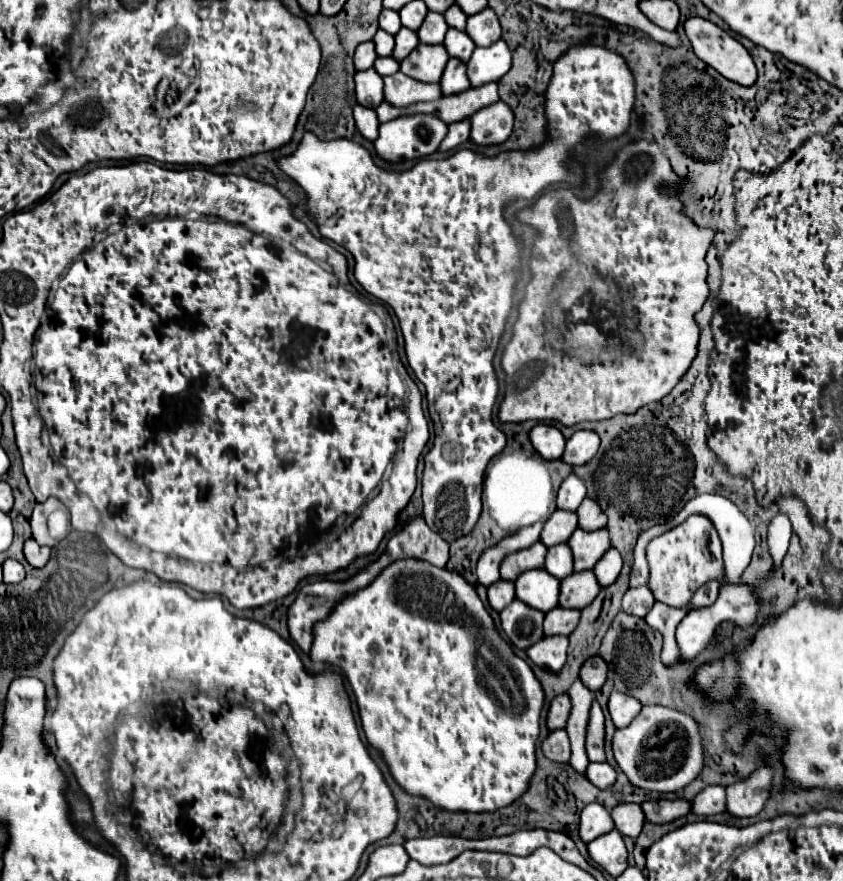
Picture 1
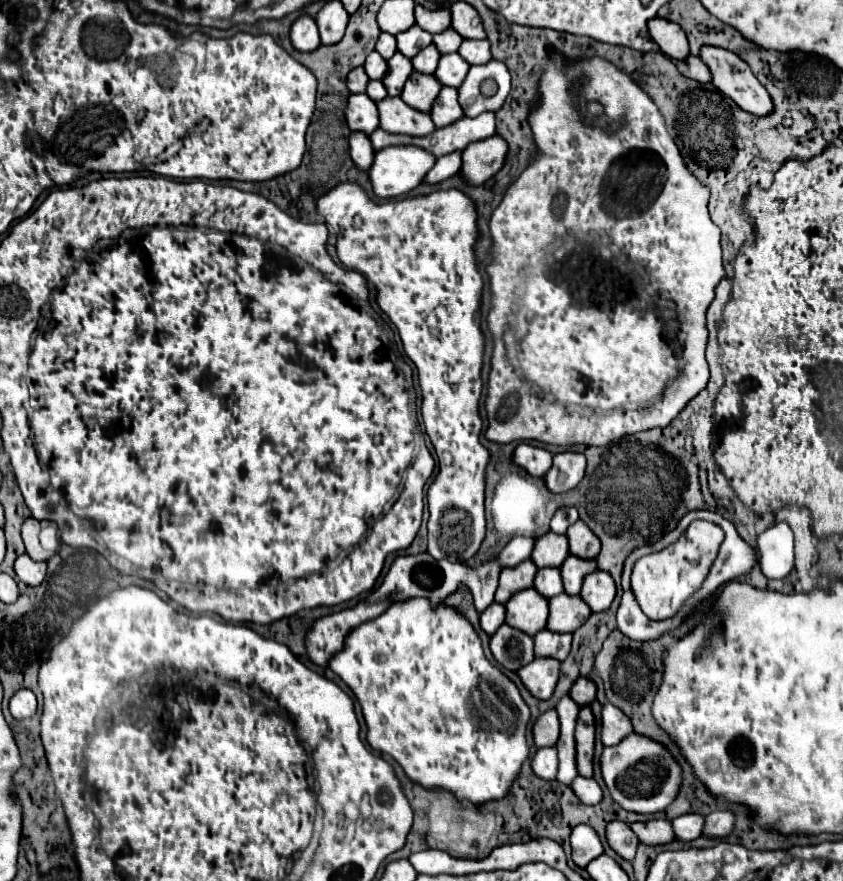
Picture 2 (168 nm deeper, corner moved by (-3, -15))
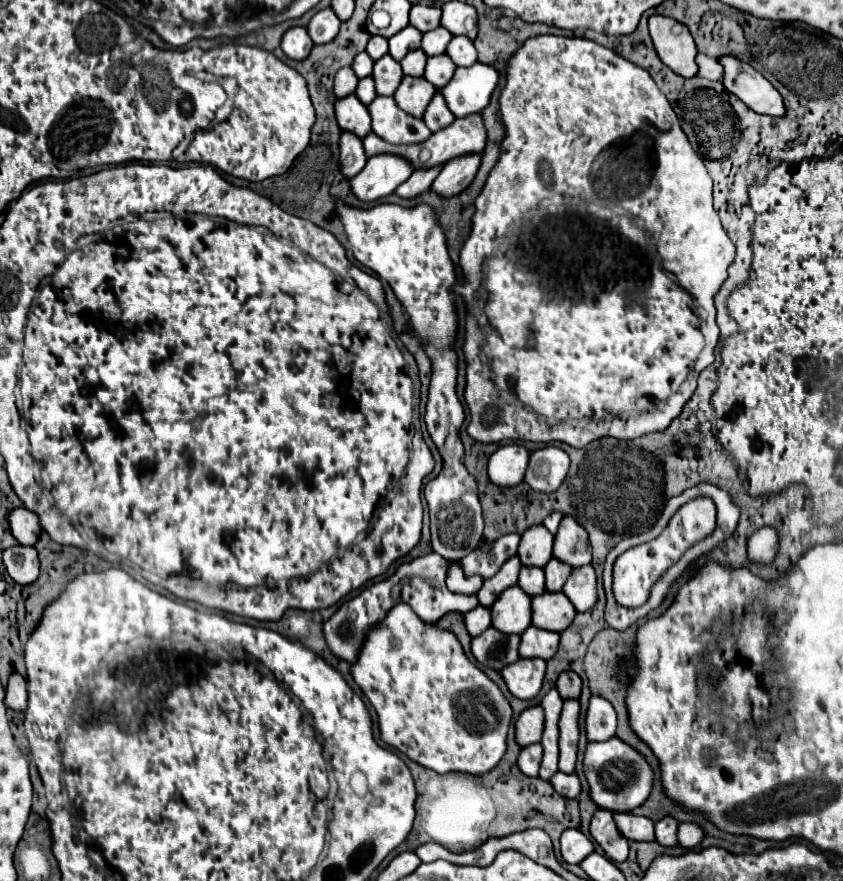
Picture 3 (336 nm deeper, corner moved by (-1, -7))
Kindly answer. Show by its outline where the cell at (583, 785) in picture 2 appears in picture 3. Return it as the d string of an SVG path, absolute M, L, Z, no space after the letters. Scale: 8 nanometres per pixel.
M556 772L556 774L550 778L550 784L552 784L552 788L554 788L560 796L578 798L578 794L580 794L580 780L578 780L576 774Z

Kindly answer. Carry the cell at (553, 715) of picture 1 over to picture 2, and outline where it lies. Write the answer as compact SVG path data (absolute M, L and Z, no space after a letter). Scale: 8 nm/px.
M548 710L534 724L534 742L538 748L556 746L558 736L560 736L558 714L556 714L556 710Z

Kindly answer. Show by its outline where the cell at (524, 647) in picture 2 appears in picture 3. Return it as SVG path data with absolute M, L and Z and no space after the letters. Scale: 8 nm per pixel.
M488 628L480 636L472 638L472 656L486 668L502 670L504 666L516 662L520 636L504 636L494 628Z

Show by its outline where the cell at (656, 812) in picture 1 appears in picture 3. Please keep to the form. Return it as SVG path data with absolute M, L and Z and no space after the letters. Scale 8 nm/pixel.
M614 814L614 822L620 834L634 842L652 842L654 840L654 822L636 814Z

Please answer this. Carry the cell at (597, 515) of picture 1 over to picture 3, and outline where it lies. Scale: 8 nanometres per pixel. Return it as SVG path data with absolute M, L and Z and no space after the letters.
M564 516L558 532L554 534L554 550L552 556L572 568L580 568L584 564L590 564L592 548L588 548L588 534L572 516Z

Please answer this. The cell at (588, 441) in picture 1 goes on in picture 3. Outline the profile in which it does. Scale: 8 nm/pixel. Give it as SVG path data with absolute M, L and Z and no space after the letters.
M556 446L540 448L530 454L524 482L536 492L554 492L568 474L568 454Z

